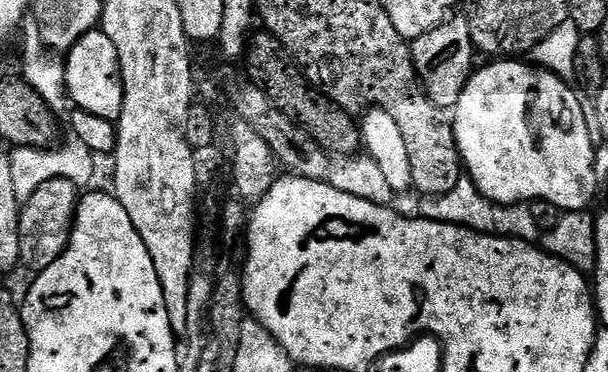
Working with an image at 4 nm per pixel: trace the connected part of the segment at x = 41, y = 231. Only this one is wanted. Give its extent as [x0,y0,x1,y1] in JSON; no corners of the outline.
[19,179,79,273]

